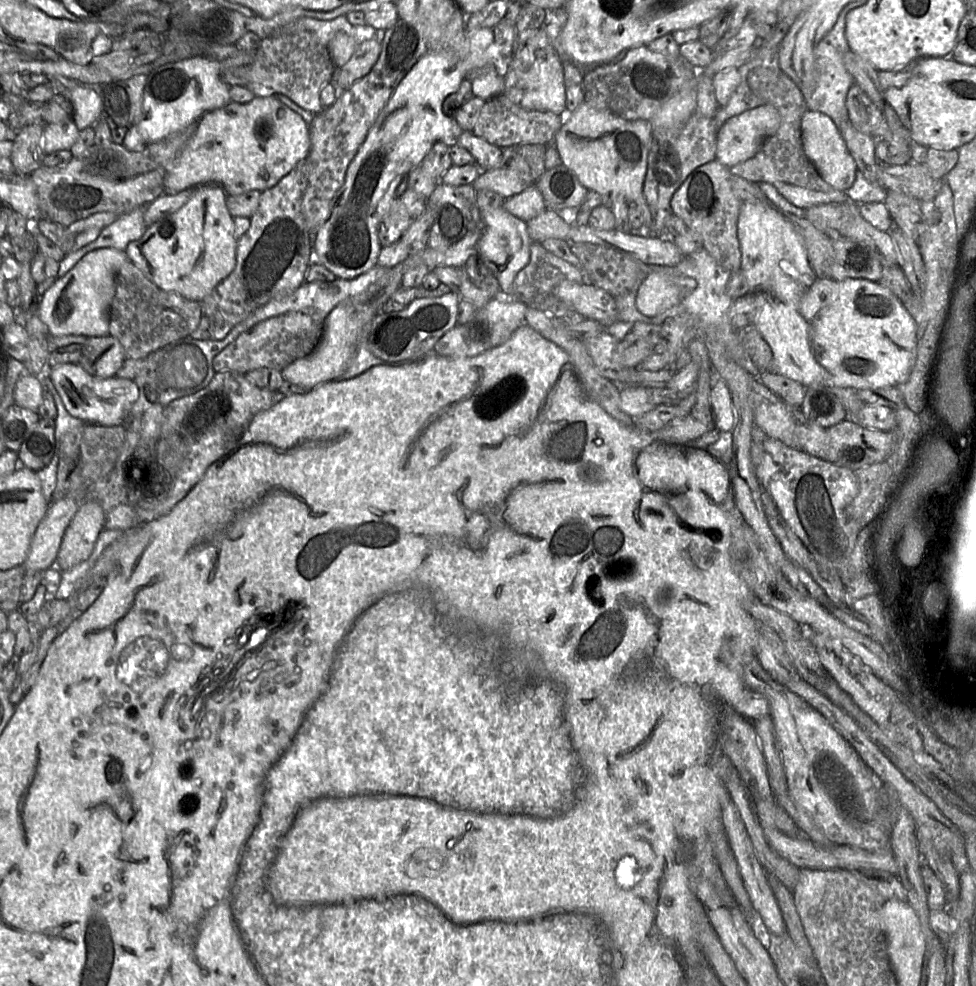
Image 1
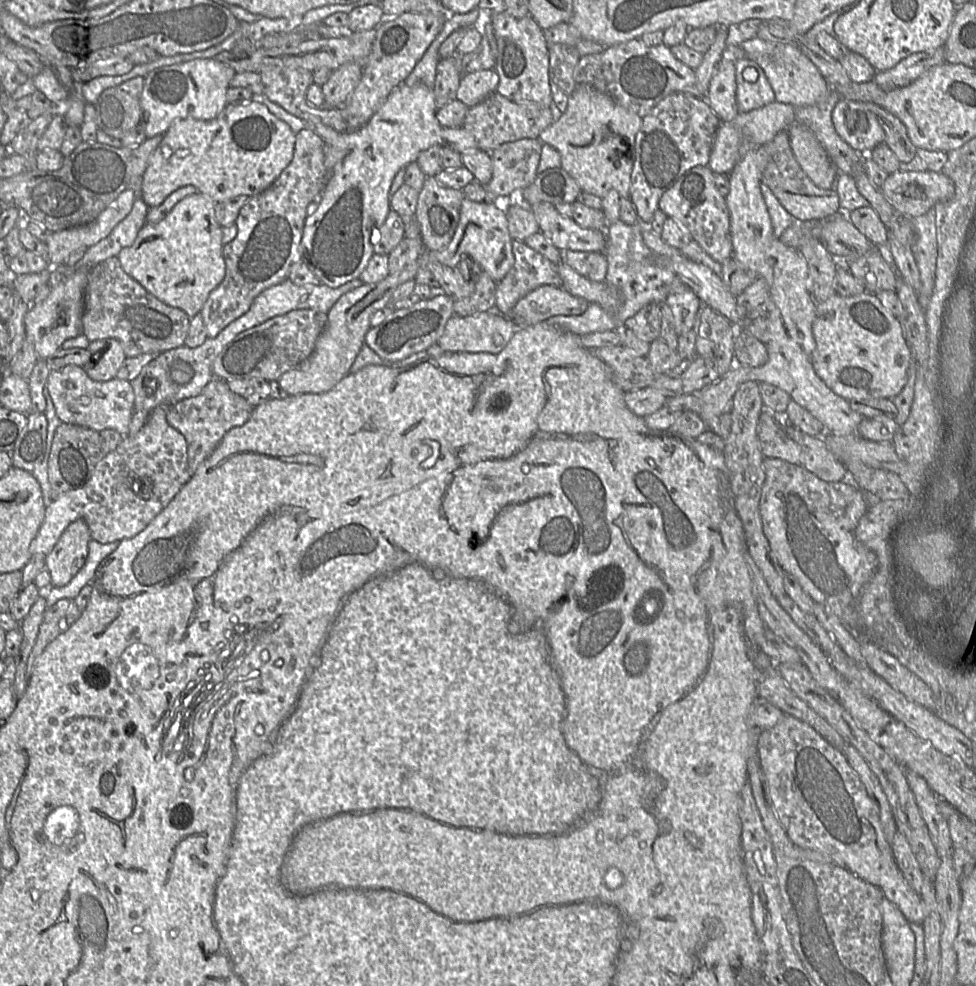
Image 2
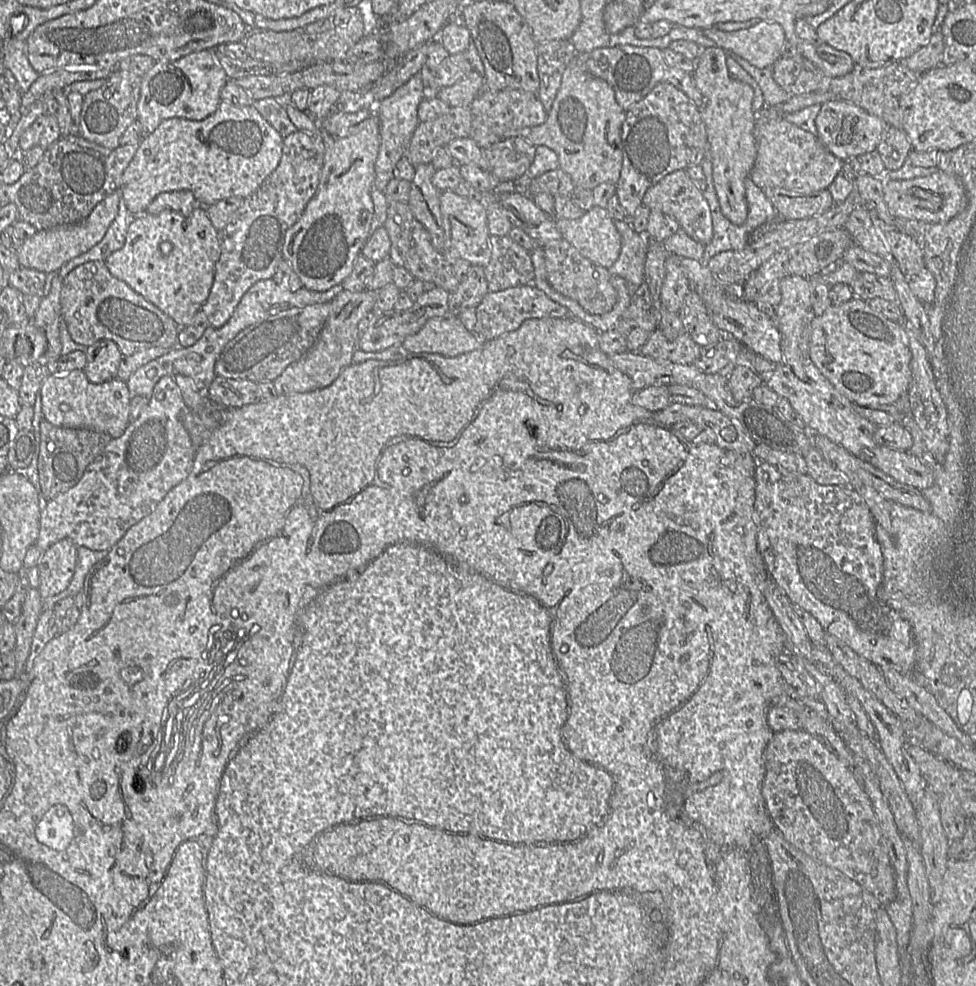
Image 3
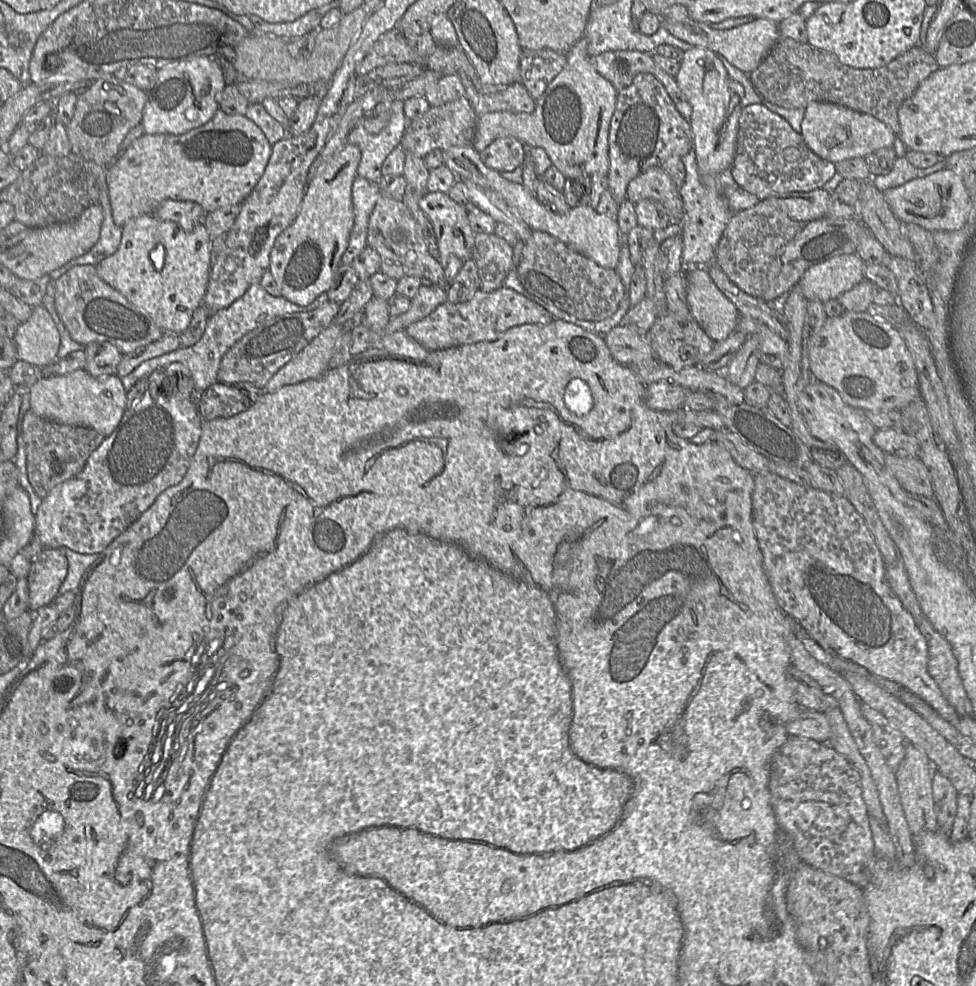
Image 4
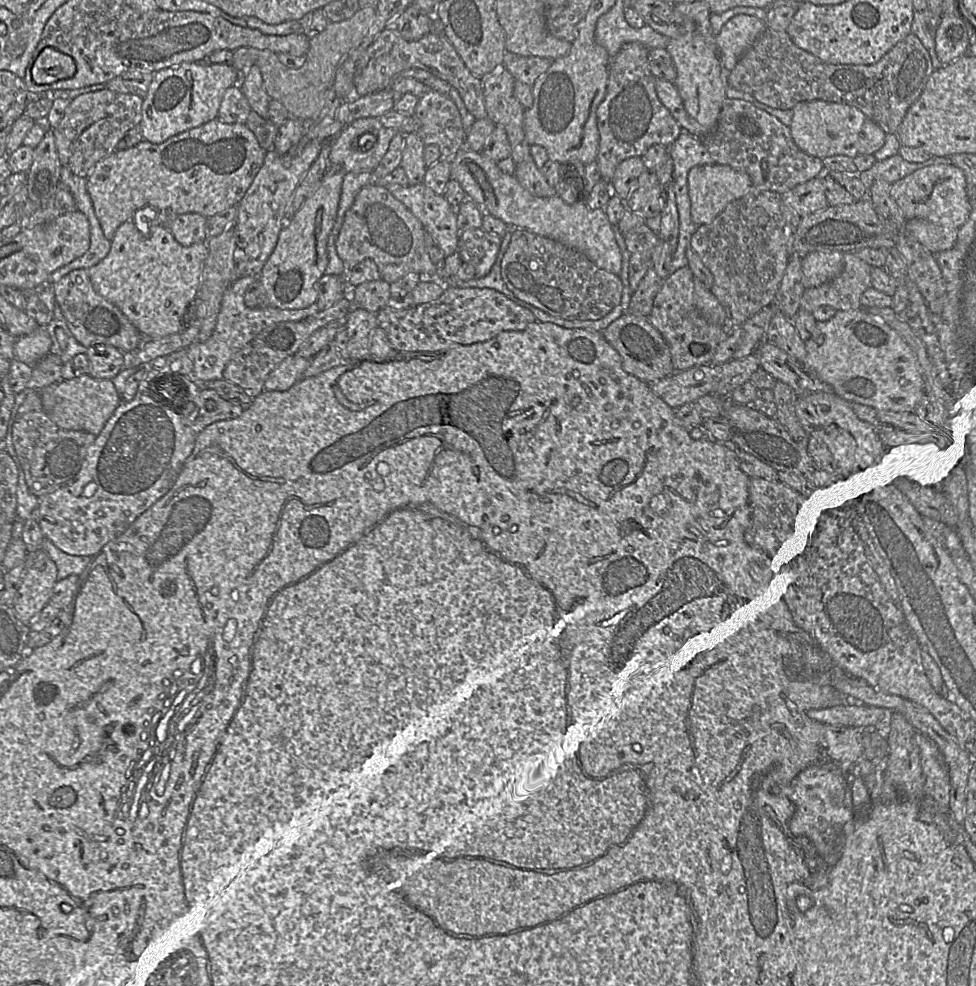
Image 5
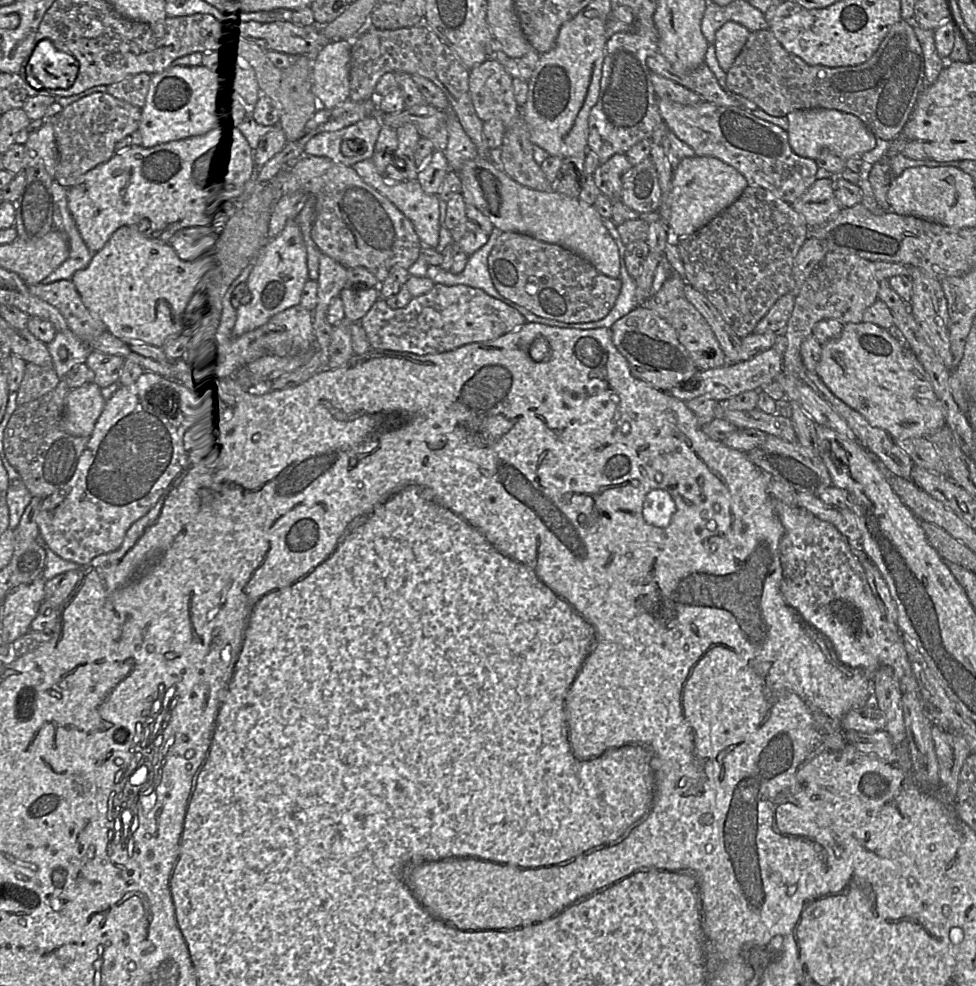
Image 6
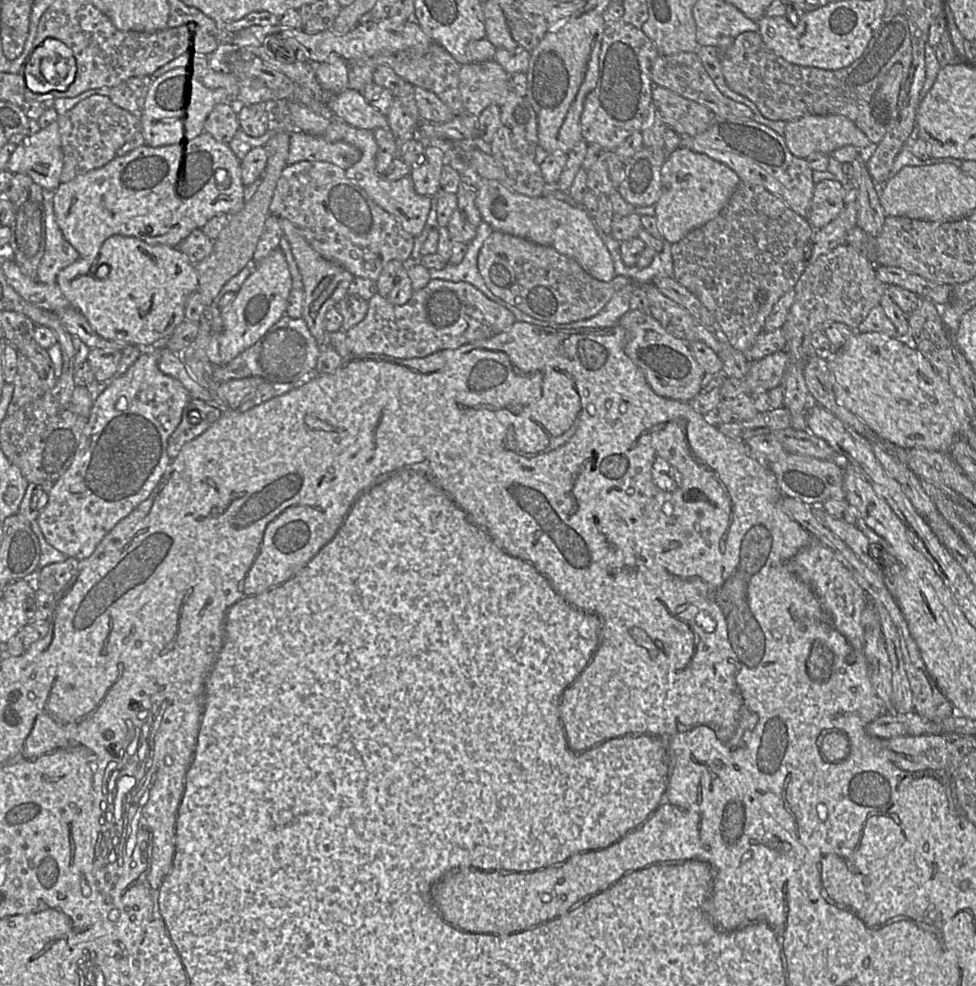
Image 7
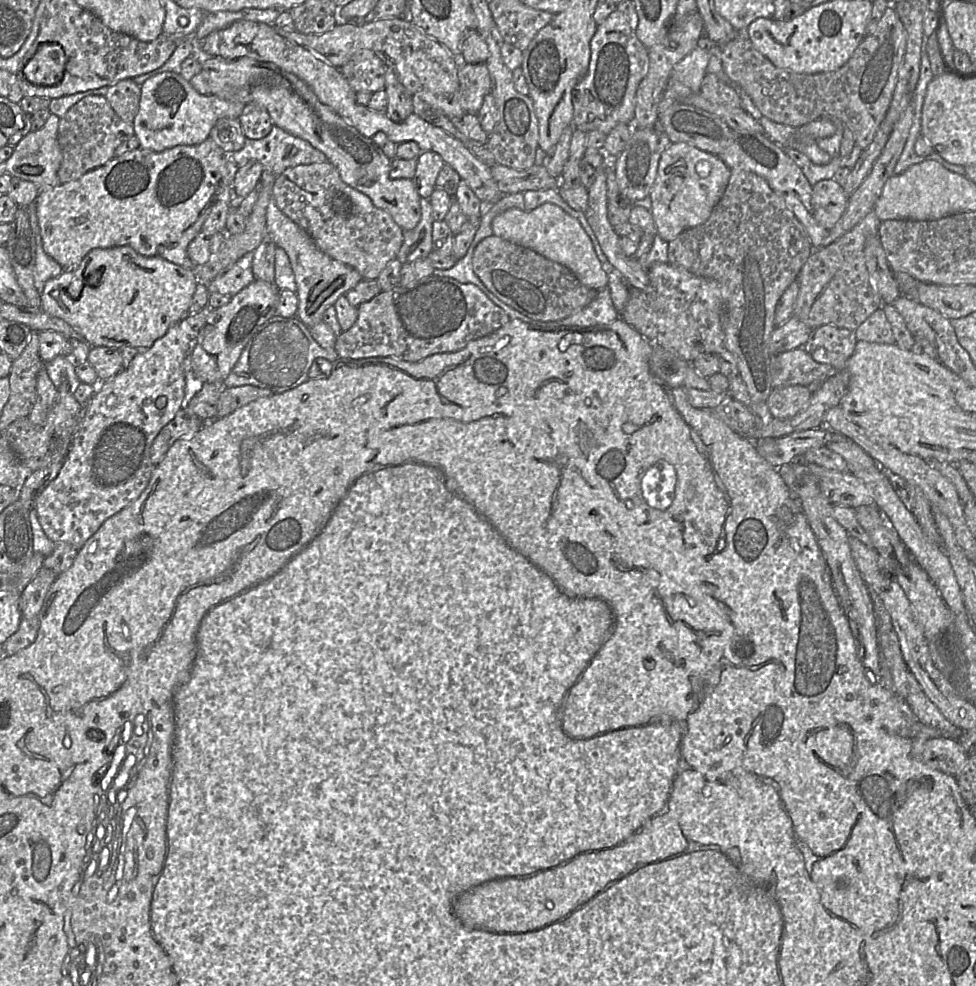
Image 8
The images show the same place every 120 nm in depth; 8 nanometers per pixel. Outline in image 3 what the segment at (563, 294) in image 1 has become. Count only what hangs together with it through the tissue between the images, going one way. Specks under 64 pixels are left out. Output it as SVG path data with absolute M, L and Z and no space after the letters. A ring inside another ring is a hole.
M519 285L488 292L478 305L462 311L457 317L468 331L482 342L487 342L518 329L527 319L568 317L569 313L565 306L551 300L536 286Z

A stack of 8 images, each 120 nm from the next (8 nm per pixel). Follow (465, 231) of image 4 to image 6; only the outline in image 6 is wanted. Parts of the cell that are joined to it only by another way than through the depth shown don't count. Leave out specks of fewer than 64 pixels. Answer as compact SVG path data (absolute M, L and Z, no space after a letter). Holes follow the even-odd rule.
M372 159L360 161L352 166L364 182L375 188L389 199L408 219L411 220L415 232L423 246L436 248L439 243L440 198L436 194L427 194L417 180L391 182L386 180L376 169Z

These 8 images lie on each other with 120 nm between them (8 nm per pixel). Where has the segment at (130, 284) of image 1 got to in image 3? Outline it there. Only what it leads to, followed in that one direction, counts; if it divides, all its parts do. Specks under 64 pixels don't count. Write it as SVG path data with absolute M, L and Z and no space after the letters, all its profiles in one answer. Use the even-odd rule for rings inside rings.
M91 261L72 270L62 283L61 319L77 344L89 347L101 340L113 341L123 356L141 350L178 347L180 327L156 306L114 277L105 261Z

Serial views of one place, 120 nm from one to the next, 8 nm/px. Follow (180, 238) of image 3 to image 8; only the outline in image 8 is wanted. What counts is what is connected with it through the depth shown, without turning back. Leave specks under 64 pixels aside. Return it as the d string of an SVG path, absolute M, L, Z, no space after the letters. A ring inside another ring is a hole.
M130 246L96 248L82 259L76 269L64 270L59 276L45 283L40 294L41 310L67 322L91 347L105 346L121 349L131 346L138 350L145 350L164 336L171 325L179 323L189 314L189 307L198 283L194 268L184 268L160 257L145 257ZM99 270L102 272L99 283L95 286L87 284L87 279L98 282L98 276L93 273Z

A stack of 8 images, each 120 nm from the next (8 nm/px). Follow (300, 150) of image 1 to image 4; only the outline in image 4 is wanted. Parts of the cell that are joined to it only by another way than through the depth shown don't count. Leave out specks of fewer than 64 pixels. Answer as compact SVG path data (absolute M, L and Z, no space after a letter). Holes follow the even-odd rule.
M220 108L216 111L213 118L206 124L192 129L184 134L143 134L139 138L135 139L126 149L123 149L118 157L106 167L106 183L108 187L108 194L110 200L110 206L112 211L113 221L118 226L123 226L129 220L141 215L154 215L155 210L166 199L172 199L176 201L193 201L202 206L206 213L212 212L216 209L226 206L232 206L240 204L250 194L253 188L256 186L260 178L262 177L267 163L272 153L272 145L266 138L263 131L246 115L229 115L223 112Z

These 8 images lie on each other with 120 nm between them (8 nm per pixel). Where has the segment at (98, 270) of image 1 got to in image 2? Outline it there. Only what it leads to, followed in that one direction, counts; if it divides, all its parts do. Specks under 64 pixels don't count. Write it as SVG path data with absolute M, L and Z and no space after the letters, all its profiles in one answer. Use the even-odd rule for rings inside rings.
M80 269L67 280L51 287L48 296L39 303L32 303L25 315L26 339L33 343L39 360L46 360L56 353L64 341L82 334L84 292L90 269Z

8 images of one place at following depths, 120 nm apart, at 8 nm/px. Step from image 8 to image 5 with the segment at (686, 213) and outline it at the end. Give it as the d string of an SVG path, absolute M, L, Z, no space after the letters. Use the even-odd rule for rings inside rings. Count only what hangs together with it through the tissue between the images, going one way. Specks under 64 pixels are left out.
M725 165L695 166L688 173L691 218L697 227L709 225L731 203L743 198L755 186L751 178Z

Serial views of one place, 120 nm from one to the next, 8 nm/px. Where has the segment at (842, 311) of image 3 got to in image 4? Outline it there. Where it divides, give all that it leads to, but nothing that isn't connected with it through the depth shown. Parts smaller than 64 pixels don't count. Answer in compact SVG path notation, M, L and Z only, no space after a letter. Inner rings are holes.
M844 311L839 316L827 317L818 330L811 329L808 356L813 379L834 388L841 399L852 407L863 411L901 411L919 397L916 367L899 329L867 311Z

